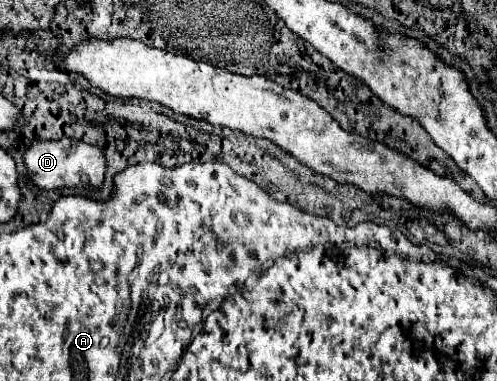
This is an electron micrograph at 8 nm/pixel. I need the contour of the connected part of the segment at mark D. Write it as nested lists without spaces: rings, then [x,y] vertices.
[[[63,137],[59,141],[39,141],[35,139],[23,153],[23,163],[33,185],[39,189],[63,189],[63,187],[101,187],[105,175],[103,153],[79,139]]]

